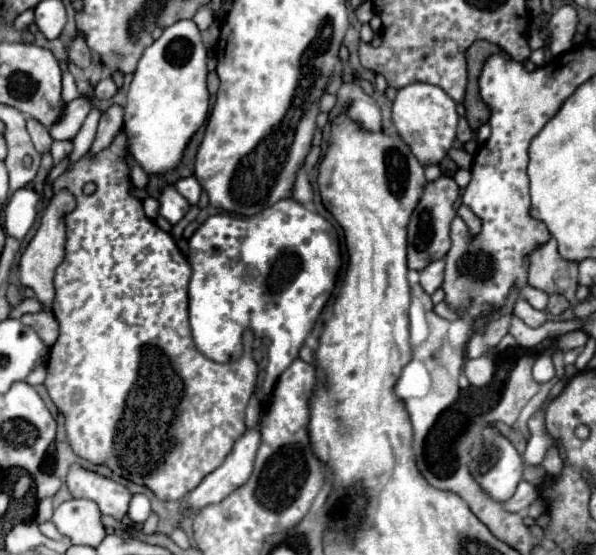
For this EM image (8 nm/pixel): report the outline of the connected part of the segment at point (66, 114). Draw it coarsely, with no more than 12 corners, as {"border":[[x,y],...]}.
{"border":[[81,95],[65,107],[49,129],[57,141],[73,139],[89,111],[91,97]]}

